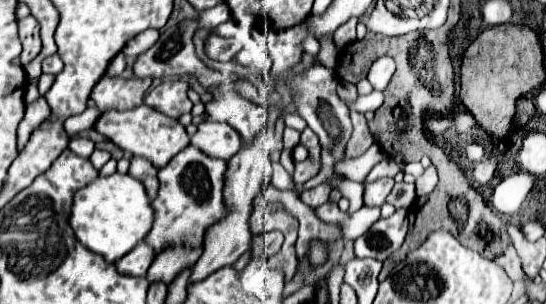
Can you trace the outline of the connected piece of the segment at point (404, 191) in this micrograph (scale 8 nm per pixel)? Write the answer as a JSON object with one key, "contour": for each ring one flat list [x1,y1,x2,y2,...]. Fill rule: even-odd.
{"contour":[[397,182,393,192,389,194,387,202,391,202,395,208,409,208,415,202,417,194,415,194,415,184,407,184,407,182]]}

